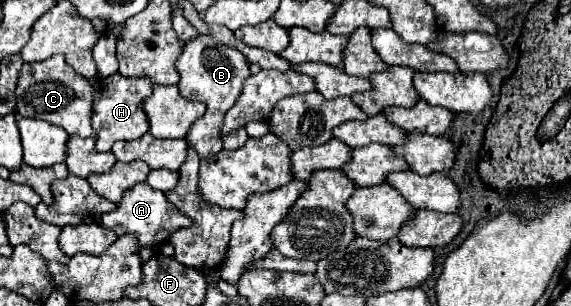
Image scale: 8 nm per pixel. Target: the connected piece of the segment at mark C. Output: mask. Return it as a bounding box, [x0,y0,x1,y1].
[16,56,94,136]

